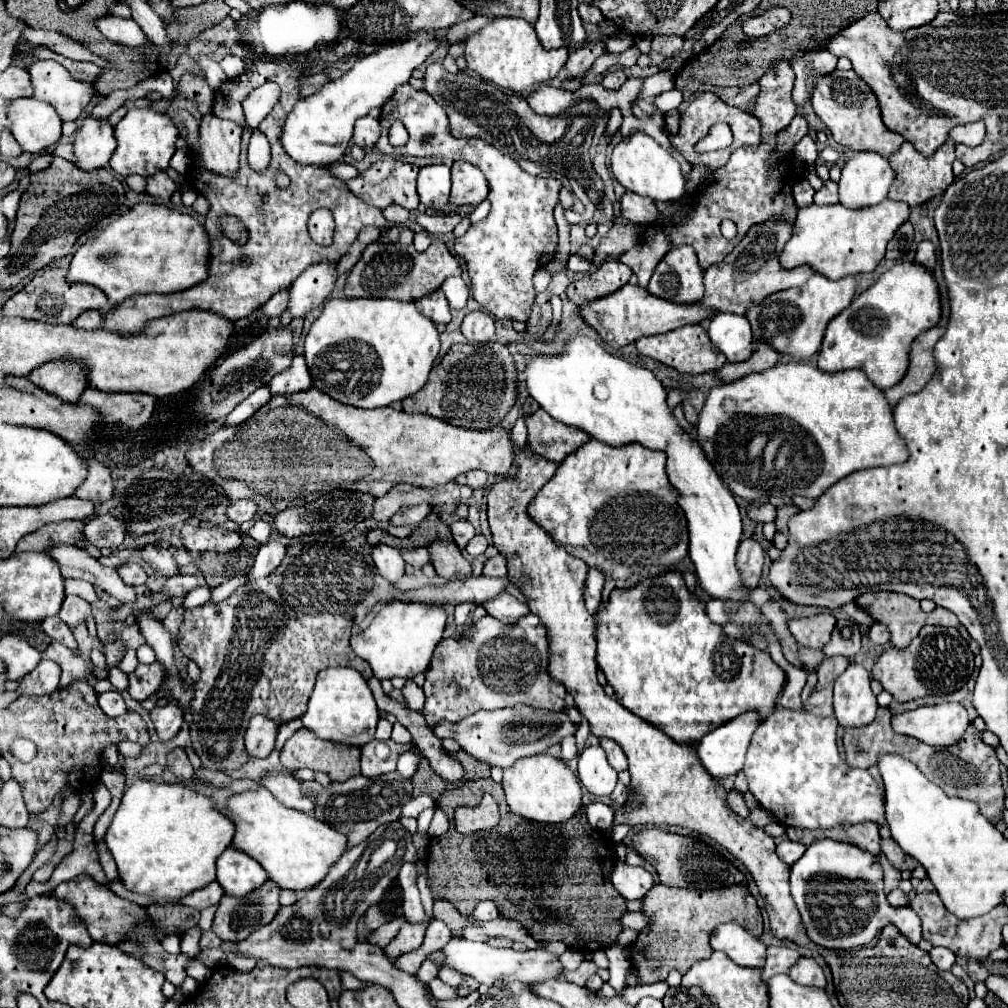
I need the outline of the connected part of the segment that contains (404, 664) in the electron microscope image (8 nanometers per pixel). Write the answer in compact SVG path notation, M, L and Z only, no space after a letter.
M391 601L381 607L381 611L375 615L375 619L365 631L351 635L351 647L361 659L365 659L371 665L373 675L379 681L393 677L411 679L429 667L433 649L443 637L445 621L447 615L441 607Z

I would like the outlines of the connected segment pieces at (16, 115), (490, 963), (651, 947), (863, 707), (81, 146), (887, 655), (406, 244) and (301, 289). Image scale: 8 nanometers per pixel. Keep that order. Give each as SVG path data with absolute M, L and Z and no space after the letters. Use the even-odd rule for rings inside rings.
M21 97L9 101L7 127L27 153L39 153L61 137L61 117L43 101Z
M451 937L445 947L439 951L443 953L443 963L437 963L435 959L427 957L419 971L417 971L417 977L423 981L423 983L431 983L439 971L443 967L451 967L463 975L469 975L473 977L475 981L479 983L487 983L487 985L493 985L493 983L509 983L509 981L521 981L521 983L539 983L539 981L547 981L547 979L553 979L561 969L563 965L559 963L557 955L551 955L543 949L537 949L537 951L525 951L525 953L519 953L515 949L495 949L487 943L477 943L477 941L469 941L465 937Z
M655 885L643 897L643 909L649 923L639 931L637 941L627 947L633 963L633 971L639 975L639 985L649 985L667 979L671 969L687 973L693 963L707 959L713 949L709 945L711 931L721 923L739 923L755 937L763 933L763 917L747 887L727 887L715 891L695 891L695 889L669 889L665 885Z
M851 663L845 673L835 681L833 705L839 725L861 727L875 719L877 697L871 691L869 683L871 675L859 663Z
M87 117L73 141L75 165L81 171L103 169L107 167L115 151L115 145L117 141L113 137L113 127L107 121L97 121L93 117Z
M927 625L911 641L907 649L887 649L881 653L873 667L873 679L877 679L895 701L905 703L925 695L949 695L961 689L973 673L973 651L967 641L951 627Z
M393 225L379 237L379 241L371 243L359 263L351 269L345 283L345 297L387 297L397 301L417 301L441 287L441 283L451 277L461 275L459 261L447 251L441 239L433 239L429 249L419 253L413 247L413 231L405 225ZM409 257L413 267L409 271Z
M319 263L309 267L297 277L289 289L289 315L291 319L305 317L313 307L321 305L335 285L335 265Z

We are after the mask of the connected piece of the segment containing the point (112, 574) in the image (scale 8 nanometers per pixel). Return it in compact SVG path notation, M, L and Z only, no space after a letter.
M57 545L49 551L49 555L59 563L63 577L71 579L83 579L91 585L97 585L123 605L135 605L137 595L133 587L125 585L119 577L117 569L101 565L97 559L93 559L89 553L75 545Z

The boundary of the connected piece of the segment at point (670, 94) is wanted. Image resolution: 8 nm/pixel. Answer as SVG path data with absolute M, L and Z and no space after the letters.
M675 87L655 97L655 105L657 105L657 109L659 109L661 113L667 113L667 111L671 111L671 109L677 109L681 103L683 103L683 95L681 95L681 91L677 91Z

